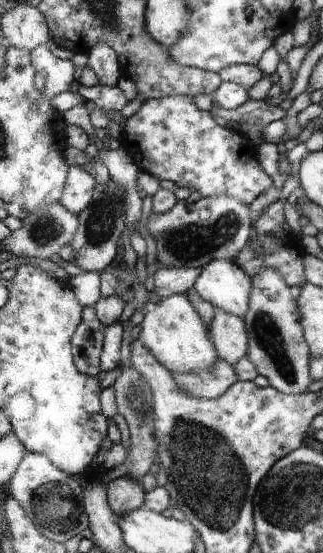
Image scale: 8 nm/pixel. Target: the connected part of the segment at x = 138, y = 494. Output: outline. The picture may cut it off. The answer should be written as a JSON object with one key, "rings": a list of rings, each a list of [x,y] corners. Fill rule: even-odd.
{"rings":[[[129,476],[119,477],[107,485],[107,498],[117,518],[144,506],[145,490]]]}

